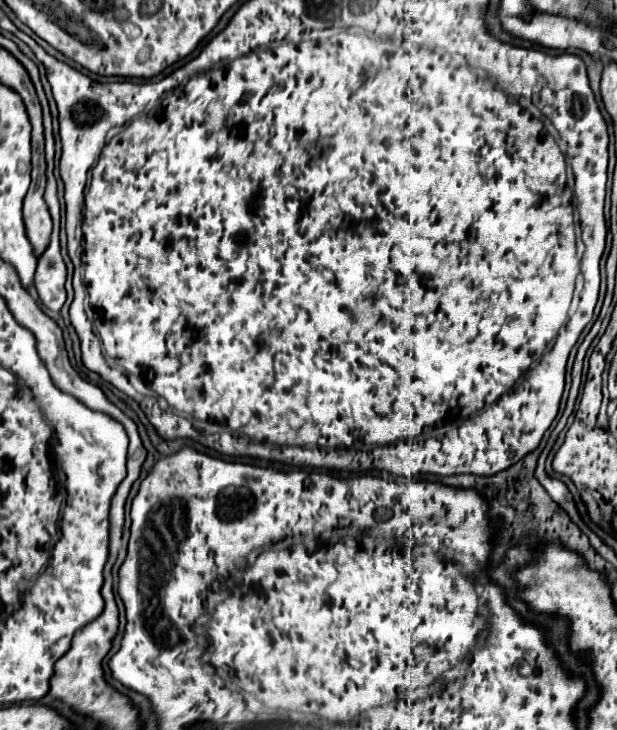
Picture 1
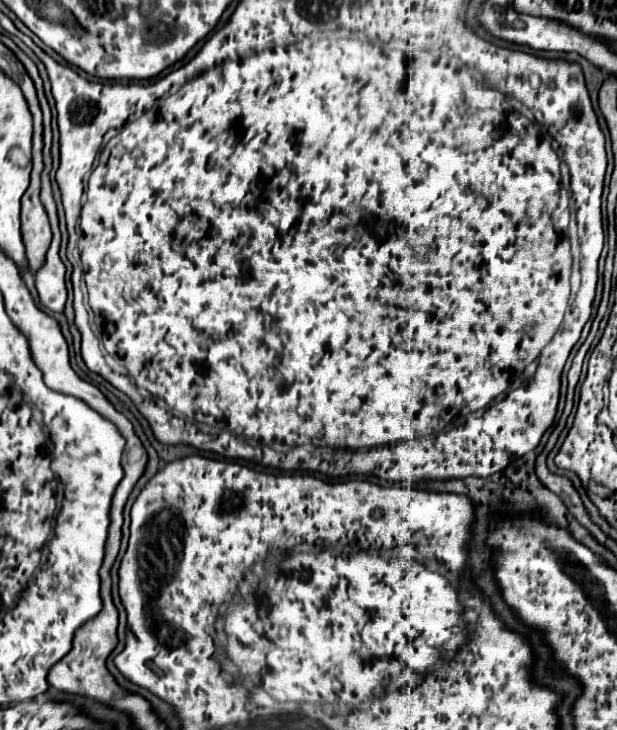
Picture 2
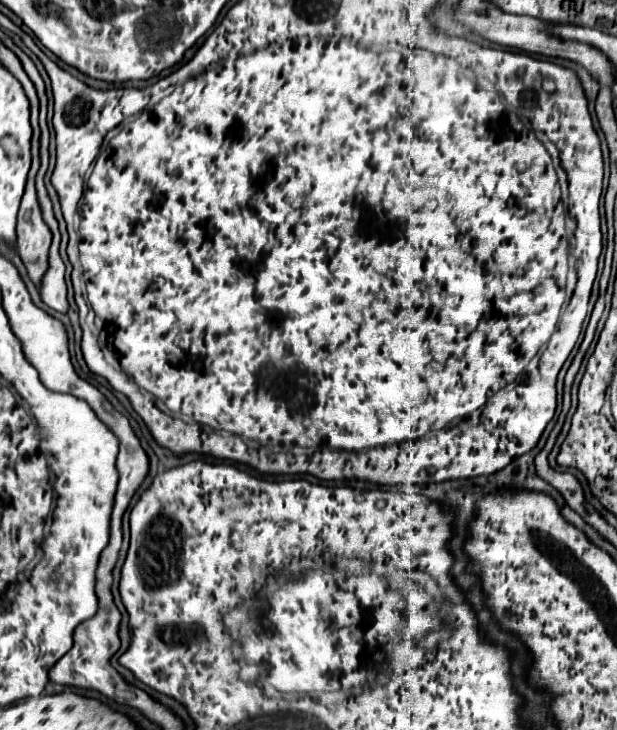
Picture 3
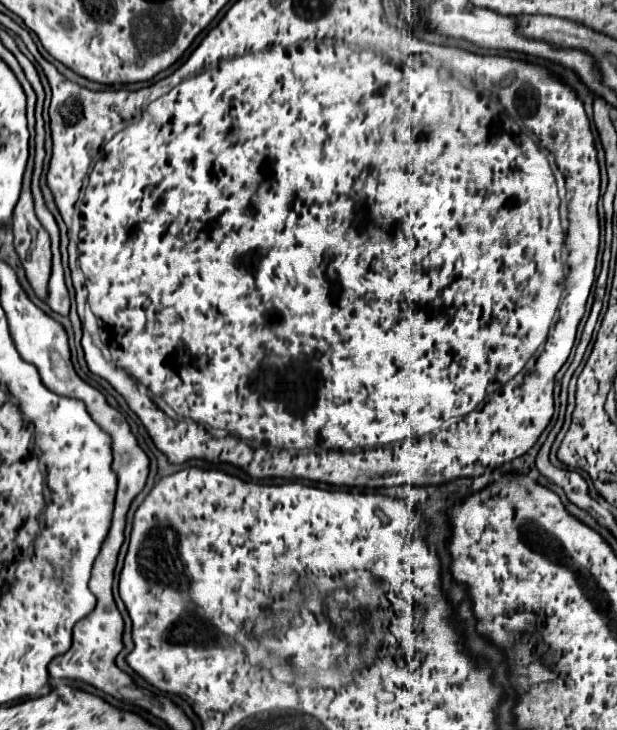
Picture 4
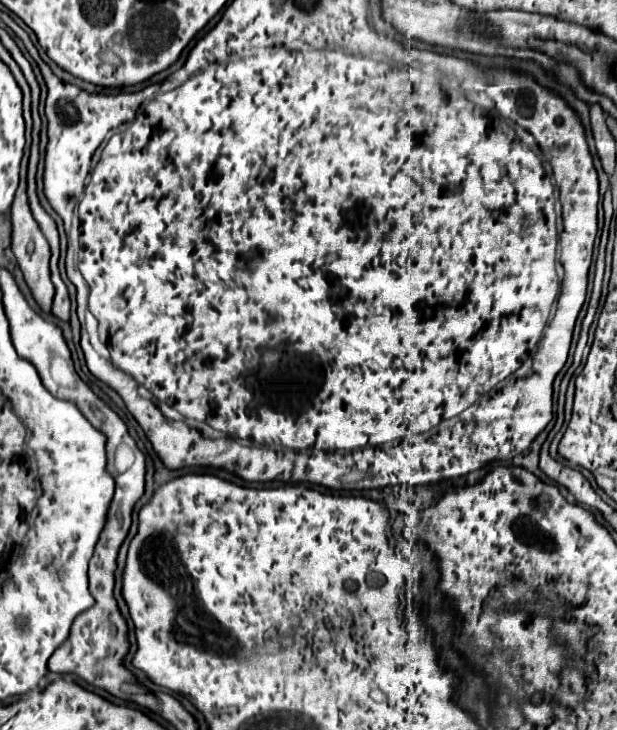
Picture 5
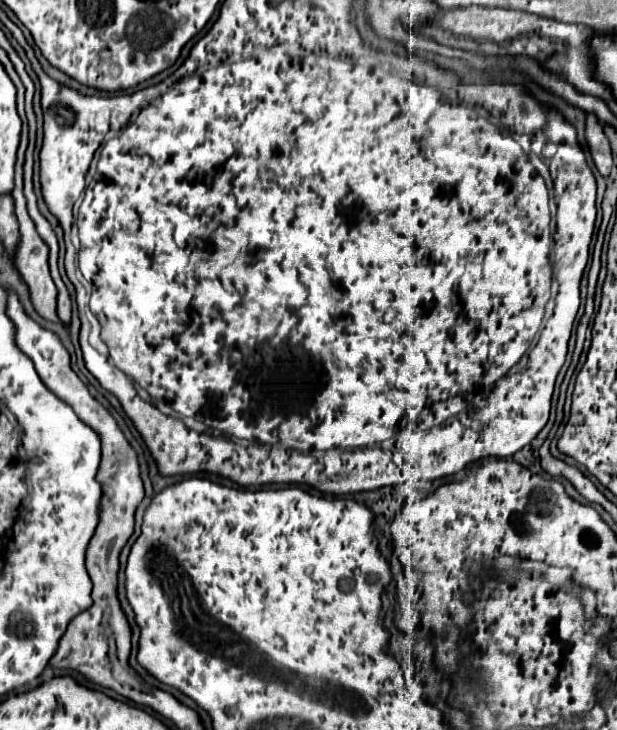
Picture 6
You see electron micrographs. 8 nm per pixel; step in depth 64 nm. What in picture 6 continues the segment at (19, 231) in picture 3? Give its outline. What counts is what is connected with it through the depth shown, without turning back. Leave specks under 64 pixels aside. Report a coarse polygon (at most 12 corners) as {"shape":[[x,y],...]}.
{"shape":[[22,158],[14,170],[14,206],[20,224],[16,268],[30,288],[34,310],[54,324],[56,284],[48,246],[26,212]]}

